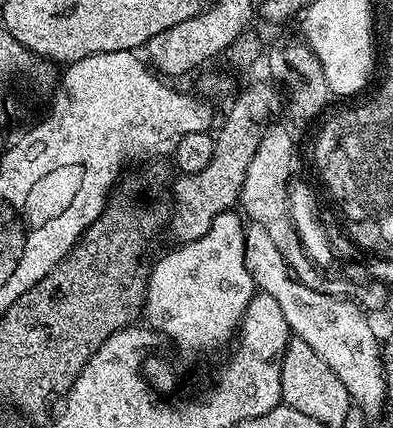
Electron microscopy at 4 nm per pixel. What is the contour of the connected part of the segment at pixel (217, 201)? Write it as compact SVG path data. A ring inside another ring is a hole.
M254 83L239 93L222 123L222 128L221 123L217 128L208 165L191 175L179 174L173 180L172 214L168 231L171 231L178 241L191 243L204 237L212 221L216 221L220 213L231 210L238 203L240 189L244 185L244 173L248 173L252 153L256 153L263 135L268 130L270 115L276 114L277 111L278 95L266 83Z

